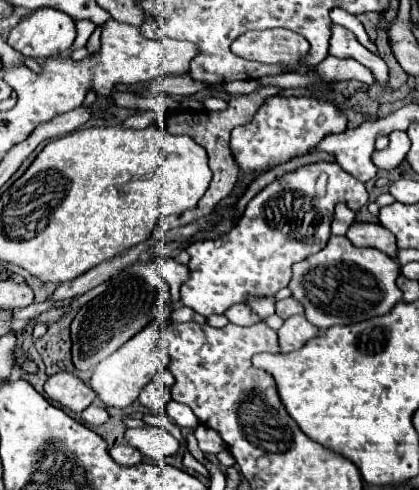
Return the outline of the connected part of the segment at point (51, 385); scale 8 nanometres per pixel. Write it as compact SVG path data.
M65 372L53 374L45 382L45 392L53 402L59 402L73 412L83 412L97 396L79 376Z

